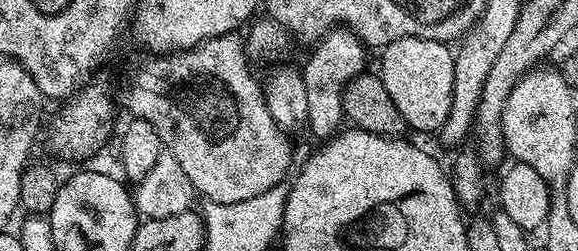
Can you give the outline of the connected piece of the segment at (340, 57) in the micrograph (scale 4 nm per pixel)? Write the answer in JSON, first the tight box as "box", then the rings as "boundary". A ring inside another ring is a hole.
{"box":[301,28,368,140],"boundary":[[[336,28],[331,30],[324,38],[314,43],[307,63],[301,66],[301,73],[305,80],[305,96],[309,100],[307,109],[306,129],[311,129],[311,134],[318,140],[330,140],[340,133],[344,125],[343,93],[345,88],[358,74],[368,69],[368,47],[356,36],[352,30]],[[340,125],[340,126],[339,126]]]}

